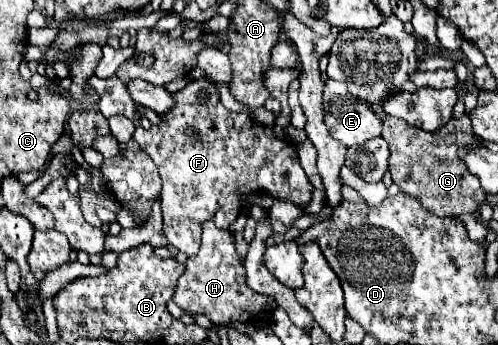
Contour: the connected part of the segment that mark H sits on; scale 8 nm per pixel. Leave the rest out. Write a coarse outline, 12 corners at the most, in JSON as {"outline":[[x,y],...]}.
{"outline":[[203,223],[173,299],[215,325],[277,307],[251,291],[233,235]]}

